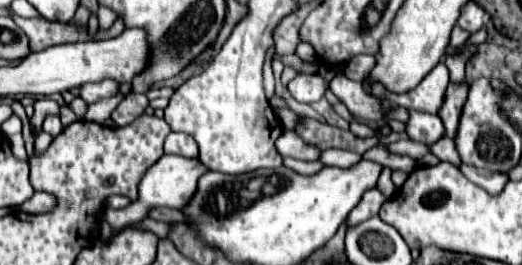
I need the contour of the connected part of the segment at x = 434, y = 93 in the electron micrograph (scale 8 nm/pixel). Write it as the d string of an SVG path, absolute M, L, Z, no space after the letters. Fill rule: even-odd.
M438 63L426 77L408 93L388 95L390 101L404 109L416 109L424 113L438 113L440 101L444 101L444 89L448 87L448 69L444 63Z

